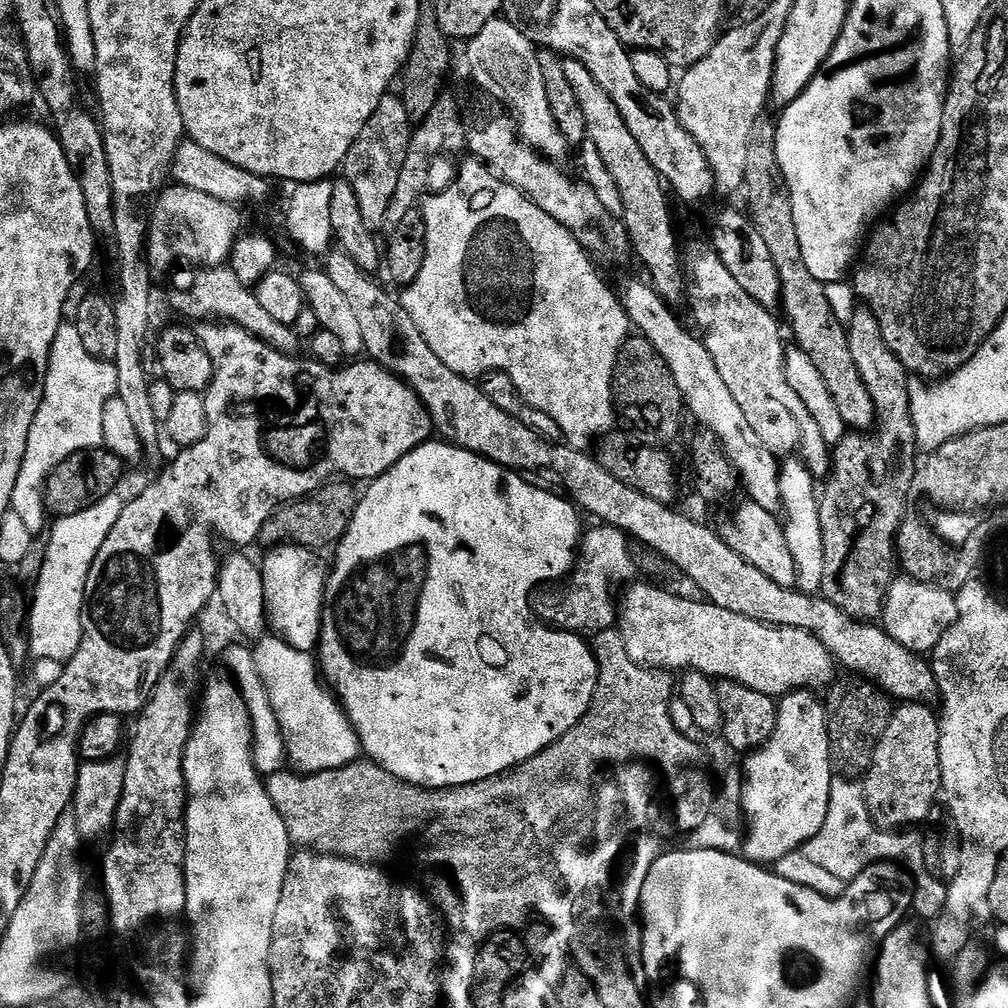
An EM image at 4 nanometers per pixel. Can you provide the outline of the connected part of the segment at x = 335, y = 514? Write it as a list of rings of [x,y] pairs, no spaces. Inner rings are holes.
[[[329,482],[319,492],[277,508],[262,526],[259,543],[275,546],[287,542],[309,550],[324,548],[327,544],[335,545],[348,529],[348,523],[352,521],[352,511],[358,503],[357,497],[352,497],[351,490],[347,488],[349,485],[340,483],[344,482]]]

